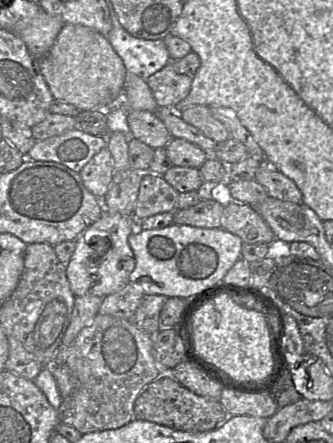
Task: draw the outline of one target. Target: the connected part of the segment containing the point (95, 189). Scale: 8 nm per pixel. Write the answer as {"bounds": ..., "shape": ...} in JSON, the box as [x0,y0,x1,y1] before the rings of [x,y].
{"bounds":[79,147,114,199],"shape":[[[108,147],[96,153],[79,175],[86,189],[98,199],[102,199],[114,175],[114,161]]]}

